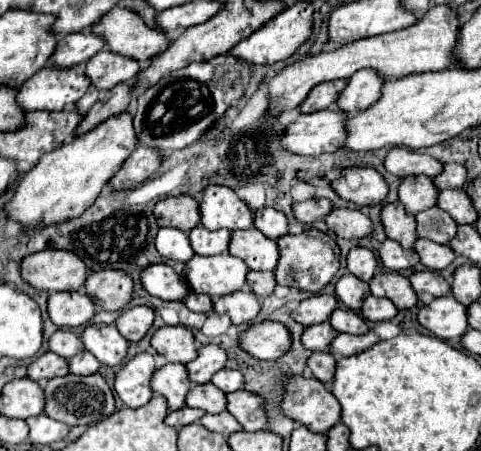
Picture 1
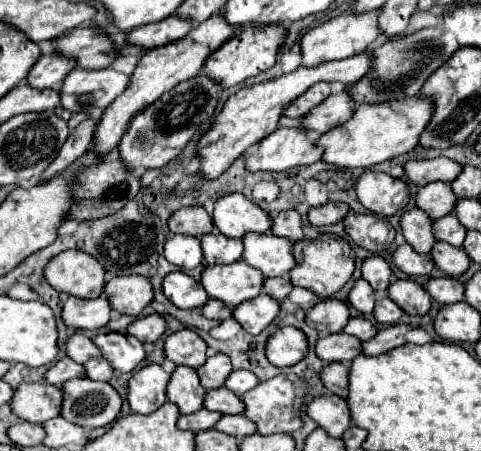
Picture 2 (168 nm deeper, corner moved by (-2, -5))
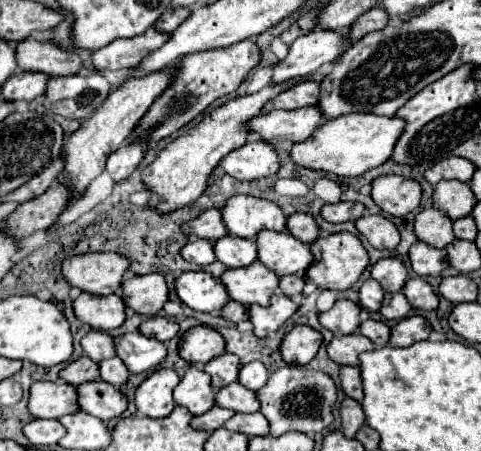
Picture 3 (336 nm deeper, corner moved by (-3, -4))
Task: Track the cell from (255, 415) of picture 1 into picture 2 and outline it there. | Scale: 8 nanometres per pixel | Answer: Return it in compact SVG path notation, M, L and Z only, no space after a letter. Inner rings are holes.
M277 375L269 381L259 383L255 389L247 391L241 401L245 403L243 415L251 419L257 425L259 435L273 435L273 433L293 433L299 429L301 417L299 417L299 407L301 407L301 397L305 395L307 385L297 377L297 375Z

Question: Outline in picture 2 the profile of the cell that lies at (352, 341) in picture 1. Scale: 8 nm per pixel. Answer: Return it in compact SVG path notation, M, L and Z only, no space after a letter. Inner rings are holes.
M391 325L391 327L385 327L381 329L375 337L371 337L369 341L363 341L361 347L363 347L363 355L367 357L377 357L377 355L383 355L399 345L405 343L403 335L405 331L409 331L411 327L407 325Z

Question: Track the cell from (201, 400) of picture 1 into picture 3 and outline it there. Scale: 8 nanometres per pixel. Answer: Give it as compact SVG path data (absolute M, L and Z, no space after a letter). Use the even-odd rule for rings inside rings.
M240 382L220 388L216 394L216 404L222 408L230 408L234 412L258 412L260 410L256 392L250 392Z

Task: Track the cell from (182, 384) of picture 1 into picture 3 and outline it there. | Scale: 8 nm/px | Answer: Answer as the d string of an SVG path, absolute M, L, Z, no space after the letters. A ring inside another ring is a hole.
M190 366L174 388L176 404L188 408L194 416L200 416L216 406L216 392L212 390L210 376L198 366Z

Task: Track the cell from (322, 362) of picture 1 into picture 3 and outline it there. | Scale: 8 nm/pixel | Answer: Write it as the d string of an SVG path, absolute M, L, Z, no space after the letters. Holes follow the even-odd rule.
M352 366L340 368L340 380L342 380L342 390L344 390L350 398L354 398L354 400L358 400L358 402L364 398L360 368L352 368Z

